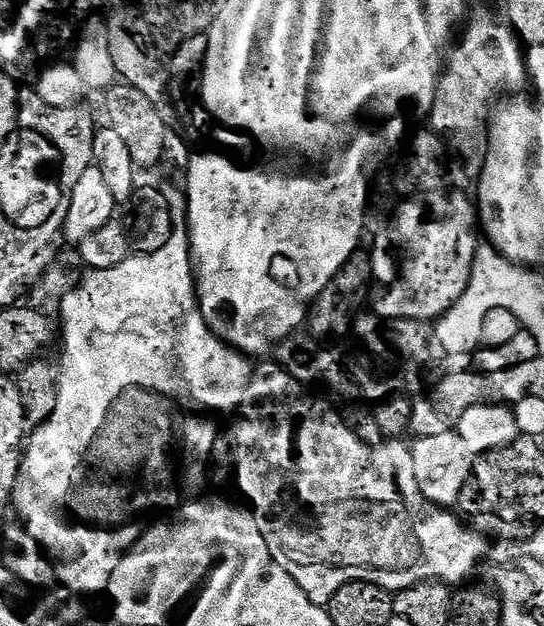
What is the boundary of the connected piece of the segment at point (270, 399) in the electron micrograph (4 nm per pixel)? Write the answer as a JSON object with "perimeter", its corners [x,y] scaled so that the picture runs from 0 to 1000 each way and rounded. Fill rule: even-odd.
{"perimeter":[[[500,588],[485,597],[471,596],[454,615],[454,629],[447,634],[447,647],[436,661],[447,669],[428,681],[439,711],[439,738],[434,741],[432,759],[439,783],[449,789],[452,807],[472,831],[472,843],[480,843],[480,856],[487,856],[487,869],[494,869],[494,882],[506,899],[531,917],[553,939],[572,954],[572,962],[590,970],[599,970],[608,955],[627,939],[651,930],[676,930],[699,936],[704,942],[732,946],[750,942],[763,935],[767,919],[778,927],[813,930],[829,939],[840,938],[842,930],[858,930],[873,917],[873,909],[895,891],[897,861],[890,855],[860,843],[835,819],[800,808],[774,786],[767,773],[767,754],[759,754],[759,724],[741,703],[711,703],[702,712],[675,712],[647,687],[627,671],[621,653],[607,641],[566,626],[553,612],[544,610],[524,591]]]}

